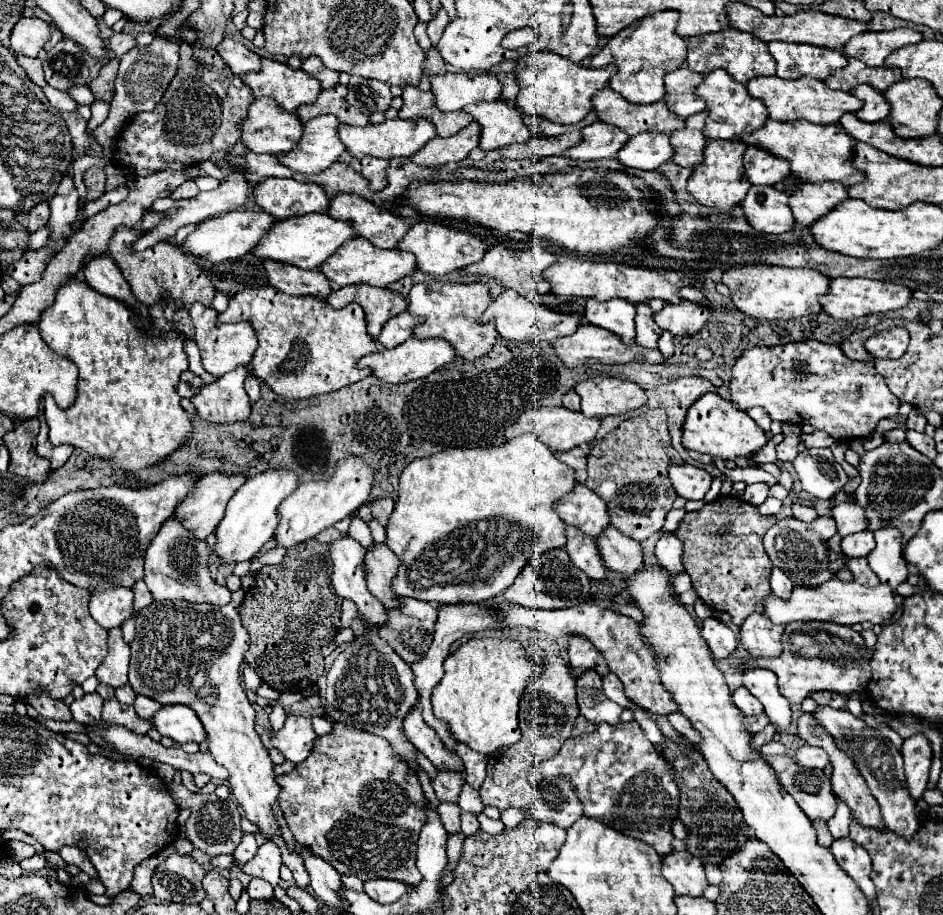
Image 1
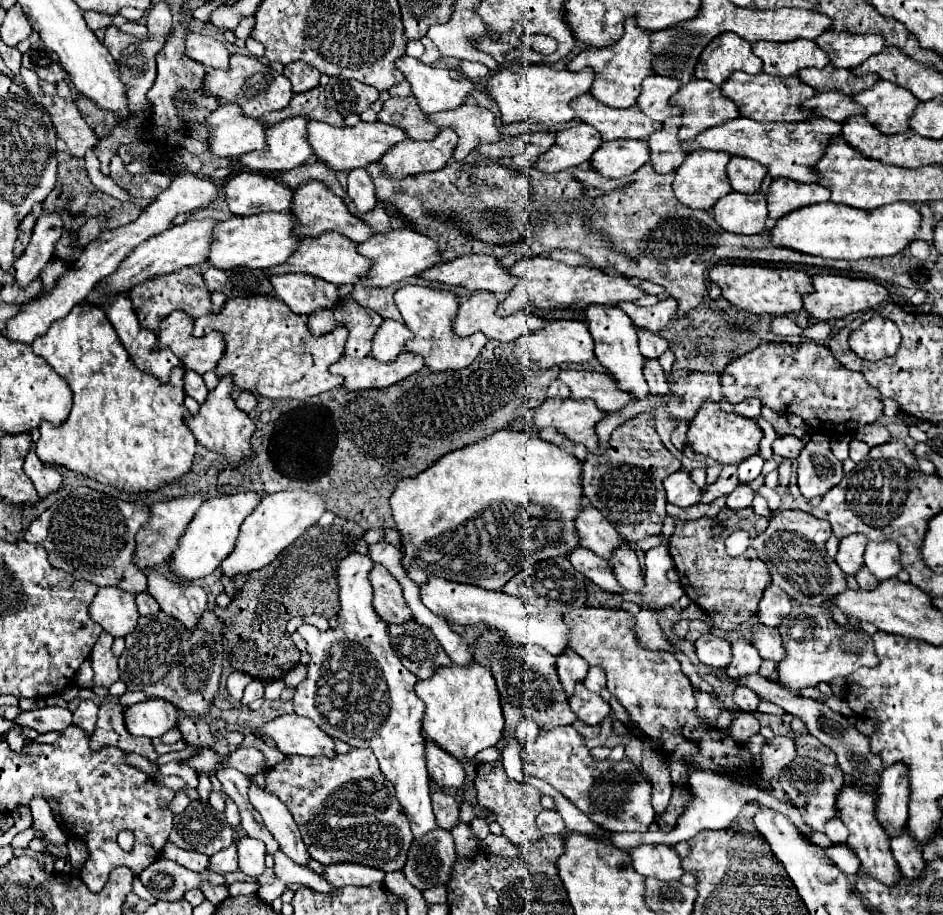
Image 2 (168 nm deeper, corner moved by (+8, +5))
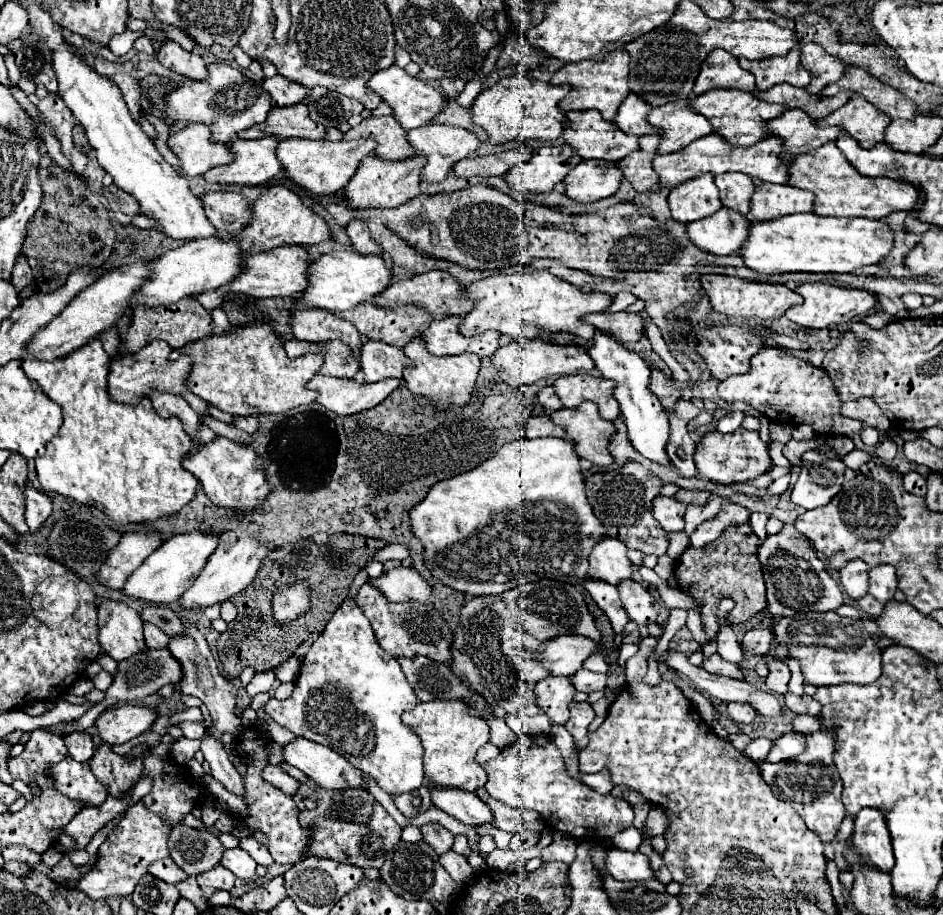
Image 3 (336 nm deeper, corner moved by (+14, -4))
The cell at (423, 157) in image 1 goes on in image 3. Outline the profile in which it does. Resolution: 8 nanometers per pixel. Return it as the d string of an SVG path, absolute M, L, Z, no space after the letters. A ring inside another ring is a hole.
M366 156L352 180L344 186L344 198L348 200L350 210L366 210L366 208L398 208L406 204L414 196L420 194L420 170L422 156L408 158L402 162L378 160L376 156Z

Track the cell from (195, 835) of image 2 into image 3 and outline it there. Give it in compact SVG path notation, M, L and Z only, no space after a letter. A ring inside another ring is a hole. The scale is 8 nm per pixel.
M188 826L174 828L168 838L170 858L188 874L198 876L218 866L224 846L208 830L194 830Z

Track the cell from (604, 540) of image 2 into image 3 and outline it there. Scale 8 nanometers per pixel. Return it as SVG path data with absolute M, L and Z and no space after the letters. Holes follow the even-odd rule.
M616 538L598 542L594 546L594 552L590 554L590 576L612 586L618 586L620 582L632 578L632 562L628 560L626 550L626 544Z

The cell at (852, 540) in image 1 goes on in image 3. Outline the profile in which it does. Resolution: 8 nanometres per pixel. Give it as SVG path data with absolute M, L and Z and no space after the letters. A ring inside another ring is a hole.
M858 560L846 564L846 568L842 568L842 572L840 572L840 582L842 582L842 588L850 600L860 600L862 596L866 596L868 594L866 564L862 564Z

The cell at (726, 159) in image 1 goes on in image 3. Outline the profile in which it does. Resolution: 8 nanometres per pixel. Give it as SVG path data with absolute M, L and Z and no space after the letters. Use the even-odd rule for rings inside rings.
M700 176L698 180L692 180L692 184L680 184L670 192L668 204L672 218L682 224L702 220L722 208L714 176Z

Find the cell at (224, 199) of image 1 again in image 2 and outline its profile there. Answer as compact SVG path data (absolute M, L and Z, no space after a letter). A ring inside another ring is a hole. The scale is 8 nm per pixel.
M182 169L178 171L174 177L172 177L172 185L160 193L156 197L156 201L152 205L148 205L140 217L134 221L134 223L128 223L126 227L116 227L116 229L108 229L104 231L104 235L100 235L100 239L96 239L96 243L90 243L80 259L60 277L60 283L56 283L54 291L48 293L46 297L40 297L32 303L26 303L20 311L20 315L12 317L8 321L8 327L4 329L4 335L10 339L10 341L20 341L20 343L32 343L32 339L36 335L42 335L42 331L48 331L50 323L56 321L56 319L62 319L66 317L74 305L82 303L86 299L86 295L92 291L92 287L96 287L96 283L108 275L112 275L120 263L140 245L144 243L146 239L150 239L152 235L158 235L162 231L166 231L168 227L172 227L172 219L178 215L178 213L192 213L196 209L202 209L202 207L208 207L212 205L220 195L220 187L208 179L200 179L196 175L192 175L188 169Z

